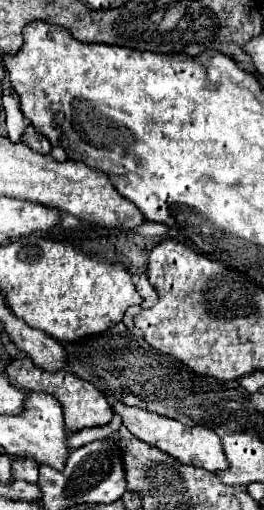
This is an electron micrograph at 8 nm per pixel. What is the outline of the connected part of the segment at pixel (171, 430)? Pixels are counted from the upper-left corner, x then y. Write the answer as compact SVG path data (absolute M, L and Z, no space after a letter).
M115 404L113 406L115 414L121 416L123 420L123 426L133 434L137 436L139 440L147 442L147 444L153 444L157 446L159 450L175 456L177 460L185 462L185 464L193 464L193 466L201 466L209 472L217 472L217 470L225 470L227 468L227 460L225 460L225 454L223 454L223 446L221 446L221 440L219 436L205 428L205 426L185 426L181 422L175 422L167 416L161 416L161 414L151 414L143 408L131 408L131 406L125 406L125 404Z

